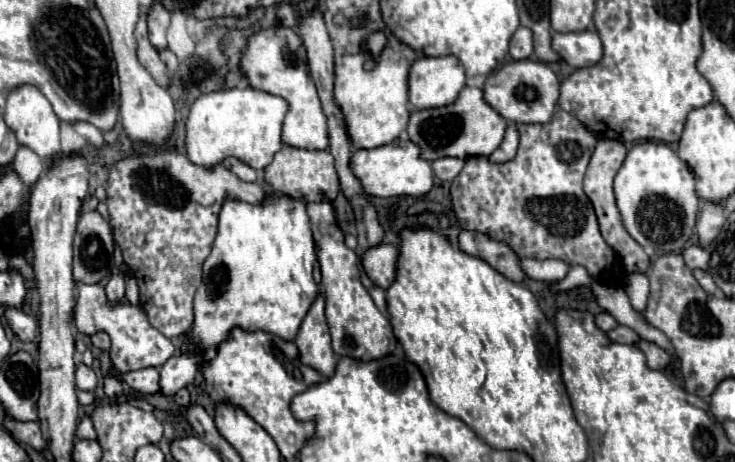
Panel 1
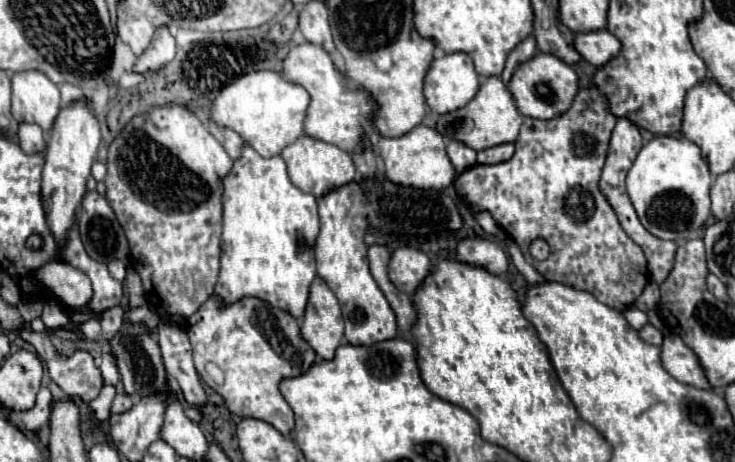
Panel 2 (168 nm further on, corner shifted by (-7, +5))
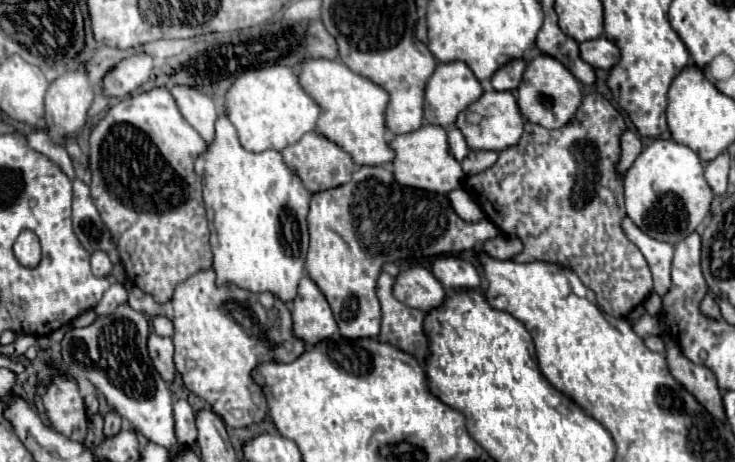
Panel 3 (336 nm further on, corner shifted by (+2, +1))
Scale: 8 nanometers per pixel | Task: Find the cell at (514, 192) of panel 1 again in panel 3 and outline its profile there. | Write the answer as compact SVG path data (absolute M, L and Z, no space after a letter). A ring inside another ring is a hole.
M588 94L582 98L578 112L568 124L558 130L548 130L526 122L524 134L516 146L502 150L492 168L466 176L464 180L466 190L482 206L488 220L494 222L502 234L522 240L524 250L512 258L514 262L550 262L560 268L574 270L596 294L602 312L614 318L628 318L628 314L652 292L650 268L642 252L624 236L620 228L626 214L624 188L622 178L614 172L614 166L620 152L618 138L624 130L626 124L622 114L602 94Z

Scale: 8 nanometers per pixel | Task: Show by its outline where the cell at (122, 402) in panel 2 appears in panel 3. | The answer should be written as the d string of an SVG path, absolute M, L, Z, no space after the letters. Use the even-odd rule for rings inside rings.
M110 410L106 416L104 416L104 434L106 436L114 436L118 434L122 428L122 418L118 416L118 412Z

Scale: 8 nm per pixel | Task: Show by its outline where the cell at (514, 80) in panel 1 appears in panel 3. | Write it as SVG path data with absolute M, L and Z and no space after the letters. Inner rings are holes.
M538 54L524 70L522 82L516 88L516 100L520 114L534 124L540 124L544 128L560 128L564 126L576 112L582 100L582 84L570 74L568 68L564 68L562 62L558 62L552 56Z

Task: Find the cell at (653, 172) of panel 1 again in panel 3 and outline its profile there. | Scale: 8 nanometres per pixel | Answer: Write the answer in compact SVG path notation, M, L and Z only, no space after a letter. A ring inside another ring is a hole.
M658 138L658 140L652 140L640 152L640 156L634 160L630 170L624 174L624 198L626 198L626 214L644 234L662 242L678 244L682 238L690 236L698 228L698 224L706 218L714 194L708 182L704 180L704 170L698 154L684 144Z

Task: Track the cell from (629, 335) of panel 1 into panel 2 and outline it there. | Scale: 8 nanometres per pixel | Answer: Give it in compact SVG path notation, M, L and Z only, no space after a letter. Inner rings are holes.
M647 324L643 330L639 330L639 338L653 344L653 346L661 346L661 342L663 342L663 334L651 324Z

